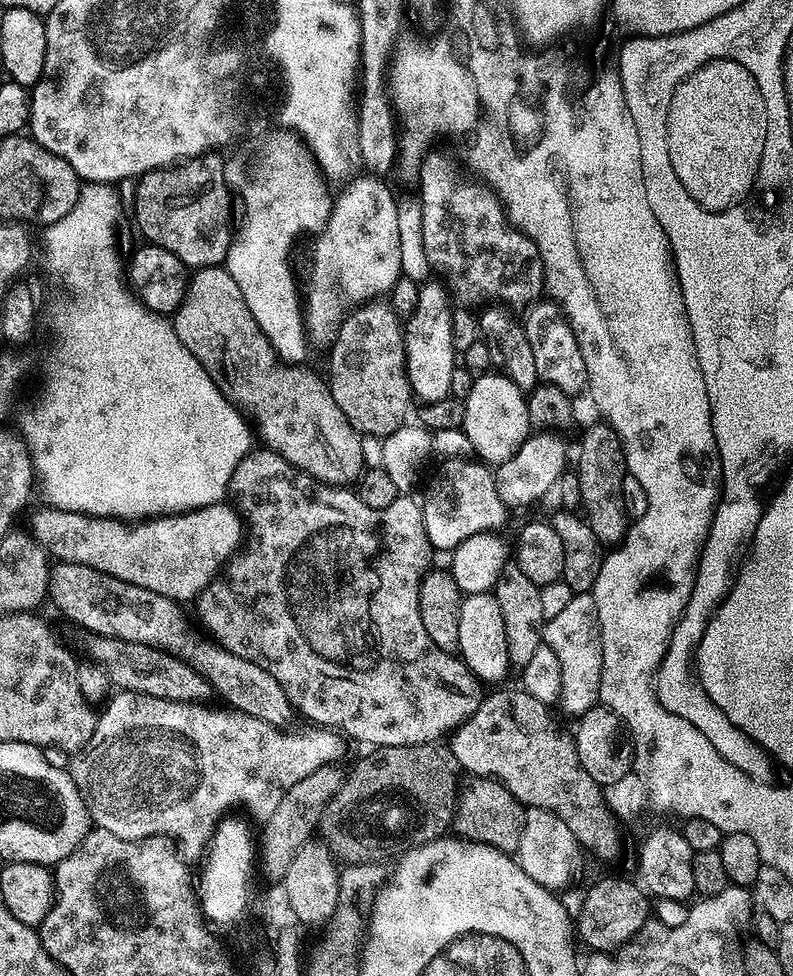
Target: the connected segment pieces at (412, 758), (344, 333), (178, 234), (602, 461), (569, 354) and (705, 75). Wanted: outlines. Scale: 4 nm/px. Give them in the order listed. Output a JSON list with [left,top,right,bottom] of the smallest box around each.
[[318,743,454,866],[326,302,412,439],[134,154,234,270],[576,422,628,548],[522,298,590,397],[666,60,768,210]]

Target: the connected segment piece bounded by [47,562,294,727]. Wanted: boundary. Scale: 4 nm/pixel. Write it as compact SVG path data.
M58 562L49 569L47 599L70 621L82 626L83 631L154 646L172 655L188 658L191 668L203 676L217 697L220 696L223 703L237 712L261 718L276 727L285 727L286 722L294 716L285 691L269 671L211 641L195 642L190 634L190 626L180 610L181 605L154 590L134 586L133 583L94 570L93 567Z

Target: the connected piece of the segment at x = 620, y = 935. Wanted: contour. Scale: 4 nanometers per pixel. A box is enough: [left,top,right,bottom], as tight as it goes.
[574,880,650,953]

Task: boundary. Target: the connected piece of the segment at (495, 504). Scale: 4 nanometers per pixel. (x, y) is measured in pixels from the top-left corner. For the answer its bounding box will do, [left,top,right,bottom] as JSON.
[422,458,510,546]

